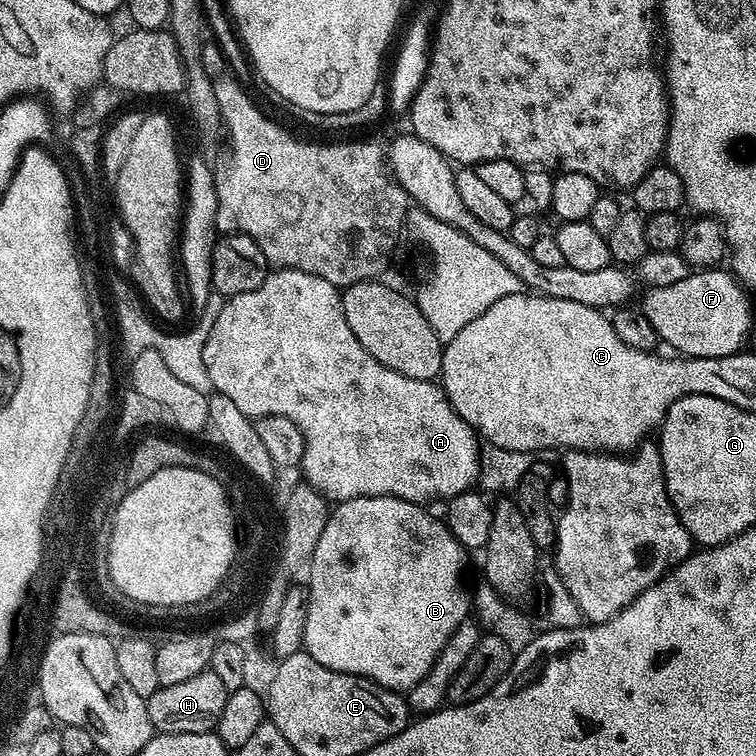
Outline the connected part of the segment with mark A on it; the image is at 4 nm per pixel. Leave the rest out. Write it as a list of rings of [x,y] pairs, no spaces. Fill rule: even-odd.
[[[277,268],[269,271],[268,277],[262,282],[262,286],[258,286],[258,290],[246,290],[246,294],[227,297],[220,305],[214,330],[204,347],[204,361],[213,389],[226,394],[226,398],[230,398],[230,402],[234,402],[234,406],[238,406],[242,414],[253,418],[282,414],[282,418],[290,418],[290,422],[294,422],[294,426],[302,430],[304,457],[299,467],[308,475],[306,482],[329,501],[353,500],[359,496],[393,496],[399,500],[408,500],[412,504],[424,504],[429,502],[428,500],[447,502],[452,497],[469,491],[479,481],[482,440],[476,429],[471,428],[456,413],[439,383],[406,378],[406,374],[398,374],[398,370],[382,366],[382,362],[378,362],[374,354],[366,354],[366,350],[362,350],[362,342],[354,338],[354,330],[350,330],[346,322],[346,314],[342,310],[341,289],[326,282],[326,278],[318,278],[318,274],[306,274],[293,268]]]

